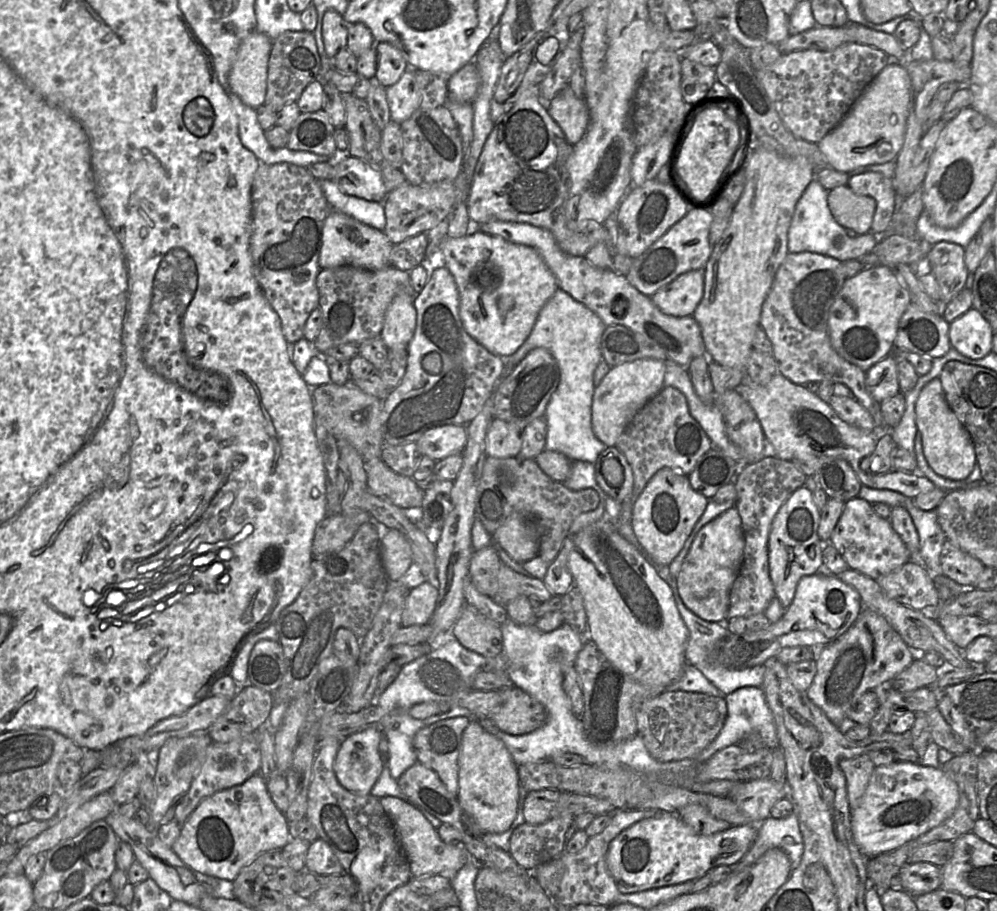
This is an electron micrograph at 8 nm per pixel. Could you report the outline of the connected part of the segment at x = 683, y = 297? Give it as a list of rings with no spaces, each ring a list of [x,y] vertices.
[[[704,269],[685,272],[657,290],[651,300],[667,315],[691,316],[703,297],[704,275]]]

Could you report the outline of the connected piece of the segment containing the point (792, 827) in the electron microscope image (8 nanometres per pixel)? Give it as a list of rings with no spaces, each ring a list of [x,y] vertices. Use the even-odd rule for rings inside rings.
[[[793,812],[782,819],[769,816],[757,825],[758,834],[754,844],[739,863],[730,867],[733,870],[742,870],[756,863],[768,850],[779,848],[789,856],[792,868],[797,868],[804,852],[797,813]]]

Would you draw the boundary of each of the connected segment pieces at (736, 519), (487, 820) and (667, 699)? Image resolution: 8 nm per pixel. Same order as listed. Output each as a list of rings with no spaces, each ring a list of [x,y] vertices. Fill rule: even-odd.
[[[735,507],[708,522],[697,533],[676,576],[678,593],[695,615],[711,622],[726,621],[730,589],[743,562],[744,546],[741,517]]]
[[[471,721],[463,732],[458,758],[458,802],[483,830],[484,834],[508,830],[517,816],[520,783],[510,752],[502,740]]]
[[[667,690],[638,703],[635,710],[636,736],[642,739],[649,754],[659,762],[694,758],[718,736],[726,716],[724,697]]]

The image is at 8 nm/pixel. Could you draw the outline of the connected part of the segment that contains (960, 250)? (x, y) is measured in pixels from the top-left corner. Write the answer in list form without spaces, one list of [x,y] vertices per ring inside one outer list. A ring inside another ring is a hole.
[[[949,241],[934,244],[927,254],[931,273],[941,289],[941,305],[949,303],[962,289],[969,271],[965,264],[965,248]]]

